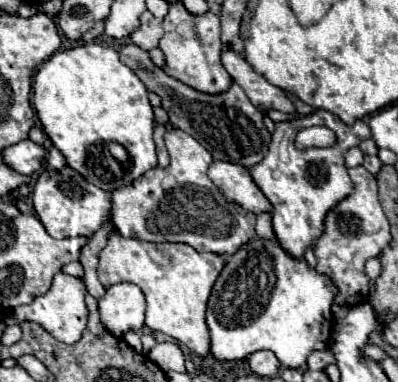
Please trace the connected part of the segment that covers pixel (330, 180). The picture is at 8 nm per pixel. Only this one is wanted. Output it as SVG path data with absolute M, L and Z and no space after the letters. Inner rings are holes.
M317 110L313 116L293 118L287 122L275 124L273 140L269 146L267 156L261 164L249 168L255 184L261 188L265 198L273 204L273 232L281 244L281 248L293 256L303 258L305 250L309 246L315 246L317 238L325 232L325 216L331 208L335 208L343 198L347 198L353 192L353 182L347 174L343 154L359 146L361 140L371 138L369 126L361 120L357 120L353 126L343 124L335 114L327 110ZM307 126L327 126L337 134L337 144L331 148L309 148L309 150L297 150L293 146L293 138L301 128Z

